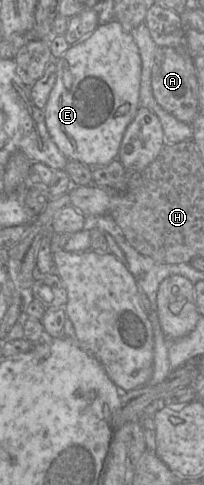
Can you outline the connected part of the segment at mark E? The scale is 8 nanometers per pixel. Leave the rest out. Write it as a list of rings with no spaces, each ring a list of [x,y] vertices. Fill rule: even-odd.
[[[119,21],[100,24],[82,44],[72,44],[63,56],[57,59],[57,78],[51,90],[44,117],[47,130],[63,155],[89,168],[105,167],[118,159],[120,145],[127,126],[136,116],[140,105],[140,81],[142,62],[138,46],[131,33],[126,32]],[[129,104],[127,113],[117,115],[117,109]]]

